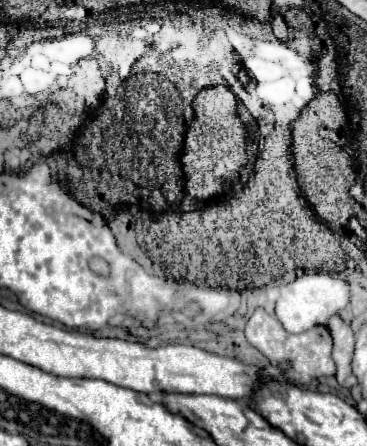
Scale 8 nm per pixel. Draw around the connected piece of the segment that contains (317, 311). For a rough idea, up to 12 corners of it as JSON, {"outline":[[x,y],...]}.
{"outline":[[314,272],[280,286],[276,316],[300,334],[346,308],[350,284]]}

